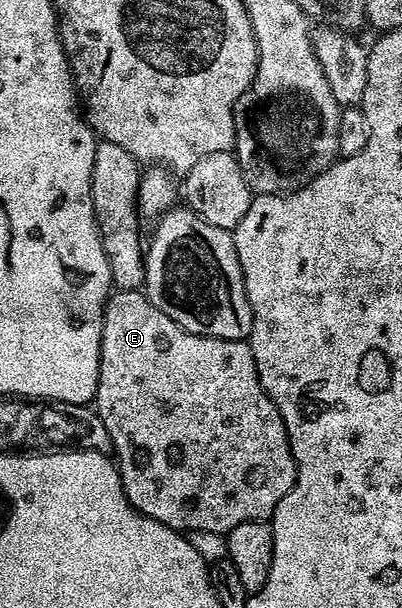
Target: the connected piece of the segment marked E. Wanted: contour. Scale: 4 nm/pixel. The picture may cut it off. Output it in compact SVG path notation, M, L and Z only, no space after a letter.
M142 289L115 290L108 297L107 307L103 313L99 379L93 409L99 413L98 421L103 431L111 437L113 458L119 467L121 484L129 504L145 516L174 530L180 532L200 530L226 535L227 531L237 528L237 524L242 522L268 521L277 504L281 504L281 500L295 483L295 457L291 454L287 429L281 420L281 412L277 412L277 404L273 404L265 388L261 388L250 345L243 340L234 342L224 338L210 338L204 334L190 334L185 328L169 320L169 316L165 316L161 308L154 306Z

